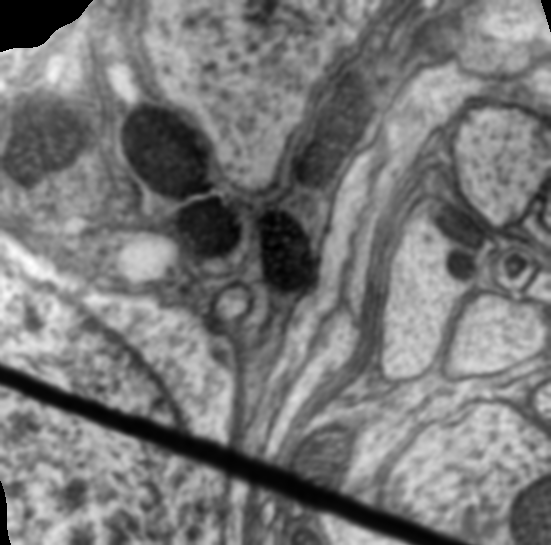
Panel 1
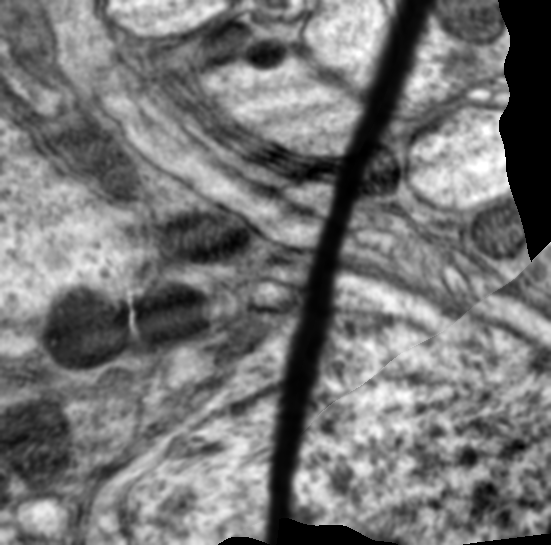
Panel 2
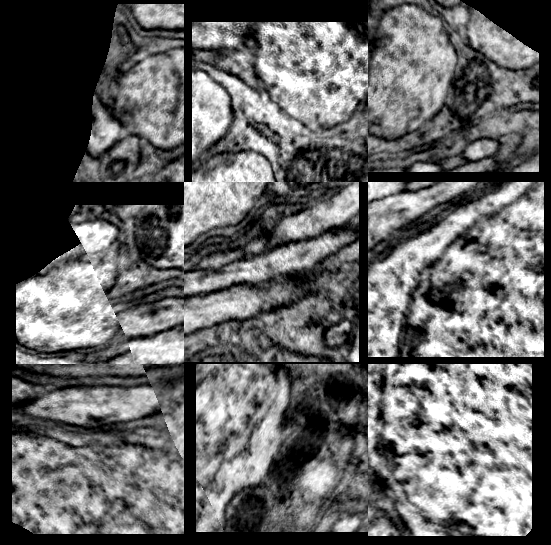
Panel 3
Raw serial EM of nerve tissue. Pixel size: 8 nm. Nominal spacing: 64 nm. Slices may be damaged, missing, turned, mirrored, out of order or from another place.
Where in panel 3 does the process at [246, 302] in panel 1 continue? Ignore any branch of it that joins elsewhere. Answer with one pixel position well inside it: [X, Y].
[338, 335]

